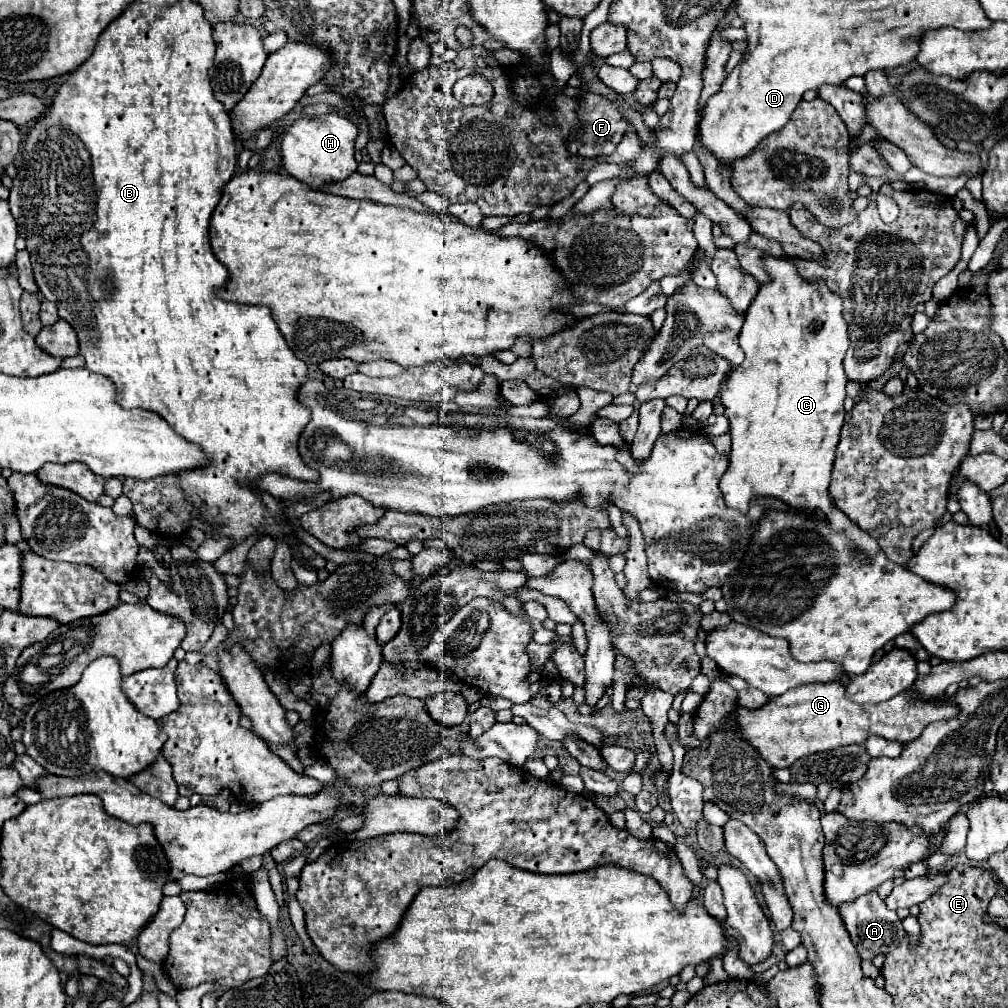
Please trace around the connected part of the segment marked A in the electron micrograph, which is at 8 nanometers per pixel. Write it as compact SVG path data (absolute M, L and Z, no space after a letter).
M870 891L868 895L860 895L860 899L854 899L852 903L842 903L838 911L862 959L872 959L878 953L892 951L894 947L898 947L900 939L904 937L900 917L896 915L896 911L888 911L888 907L884 907L884 899L876 891Z

